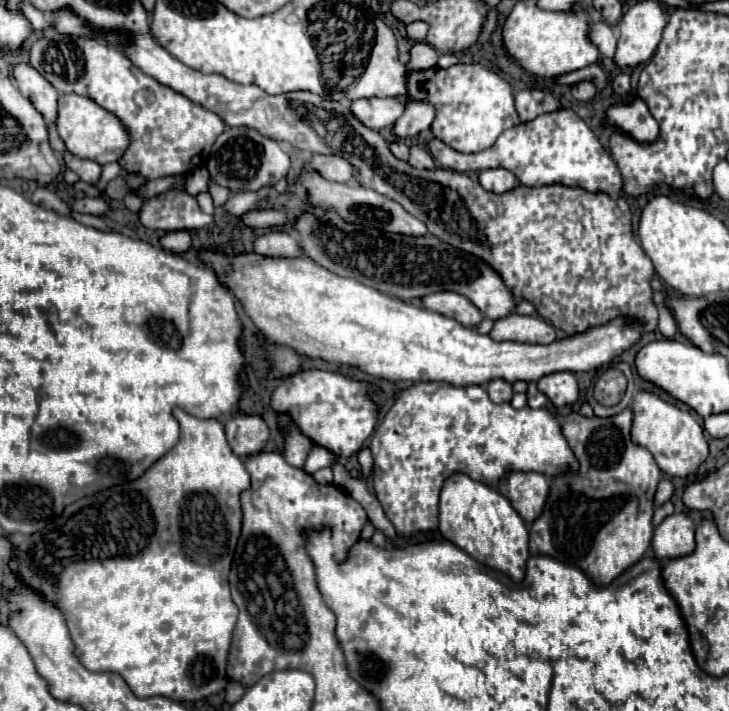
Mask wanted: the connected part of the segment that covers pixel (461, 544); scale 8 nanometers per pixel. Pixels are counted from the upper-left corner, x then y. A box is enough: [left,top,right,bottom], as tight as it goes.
[440,474,530,582]

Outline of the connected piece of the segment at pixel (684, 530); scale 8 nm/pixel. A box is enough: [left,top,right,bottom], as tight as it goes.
[652,514,696,562]

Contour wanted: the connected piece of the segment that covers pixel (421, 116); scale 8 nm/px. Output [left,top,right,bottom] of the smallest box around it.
[394,102,436,138]

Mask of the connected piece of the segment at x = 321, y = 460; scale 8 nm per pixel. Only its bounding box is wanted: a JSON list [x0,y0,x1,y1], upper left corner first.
[304,445,336,474]

